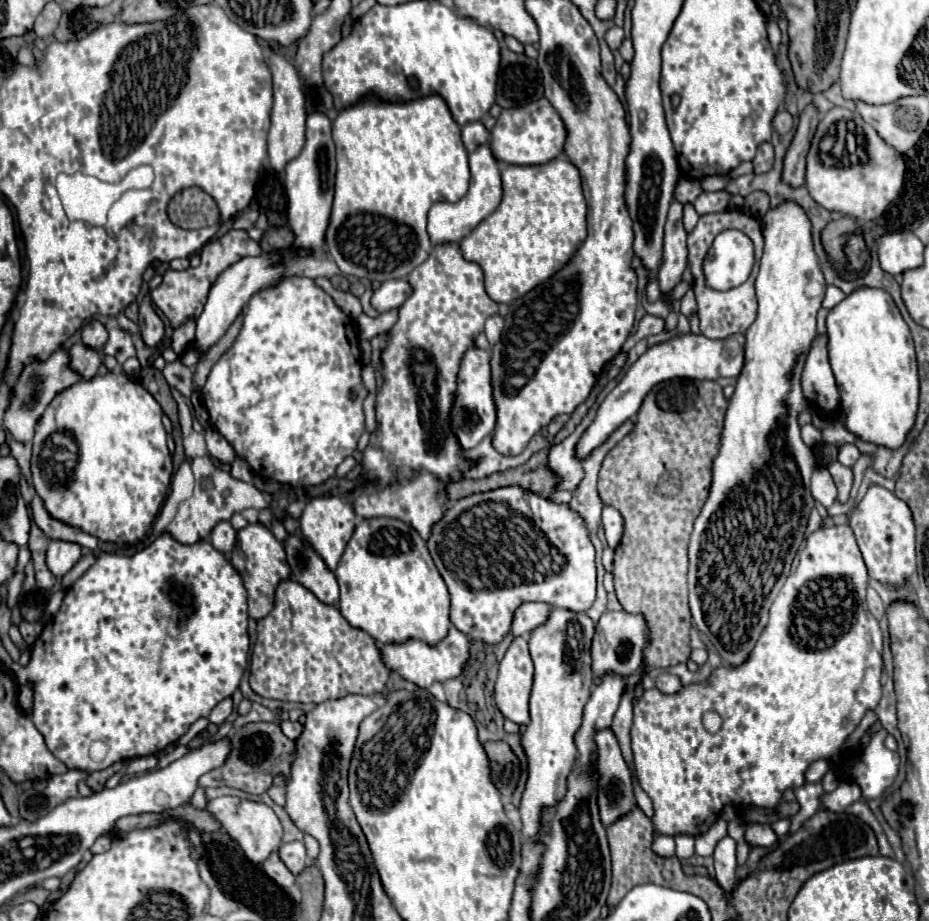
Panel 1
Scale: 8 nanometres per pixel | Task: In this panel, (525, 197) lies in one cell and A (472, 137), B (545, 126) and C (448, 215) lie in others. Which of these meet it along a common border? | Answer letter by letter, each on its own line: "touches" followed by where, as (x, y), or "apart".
A: apart
B: touches (532, 164)
C: touches (495, 209)

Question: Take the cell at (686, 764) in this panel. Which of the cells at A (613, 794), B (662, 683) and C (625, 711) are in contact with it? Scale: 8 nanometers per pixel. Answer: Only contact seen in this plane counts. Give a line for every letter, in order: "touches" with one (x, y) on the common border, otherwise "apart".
A: touches (634, 774)
B: touches (668, 693)
C: touches (629, 733)

